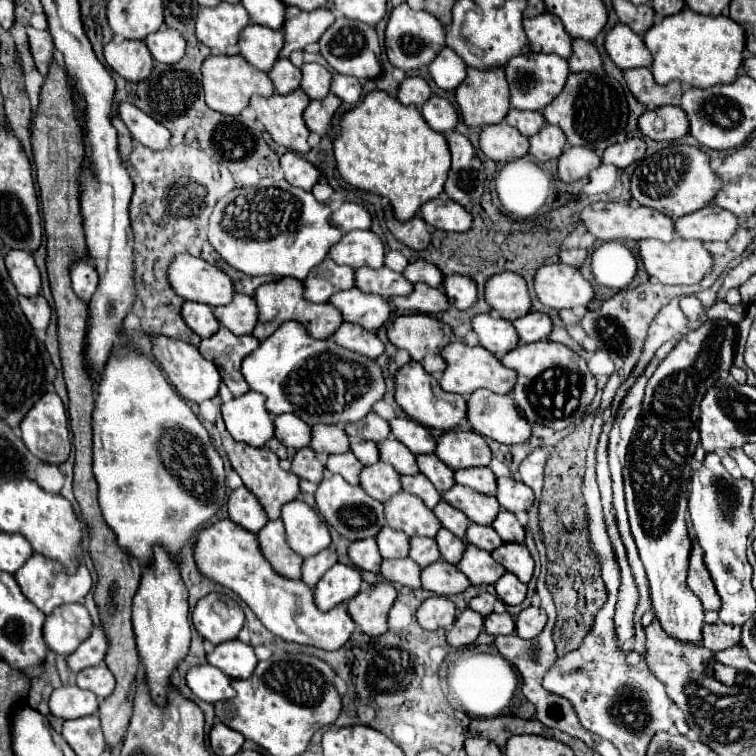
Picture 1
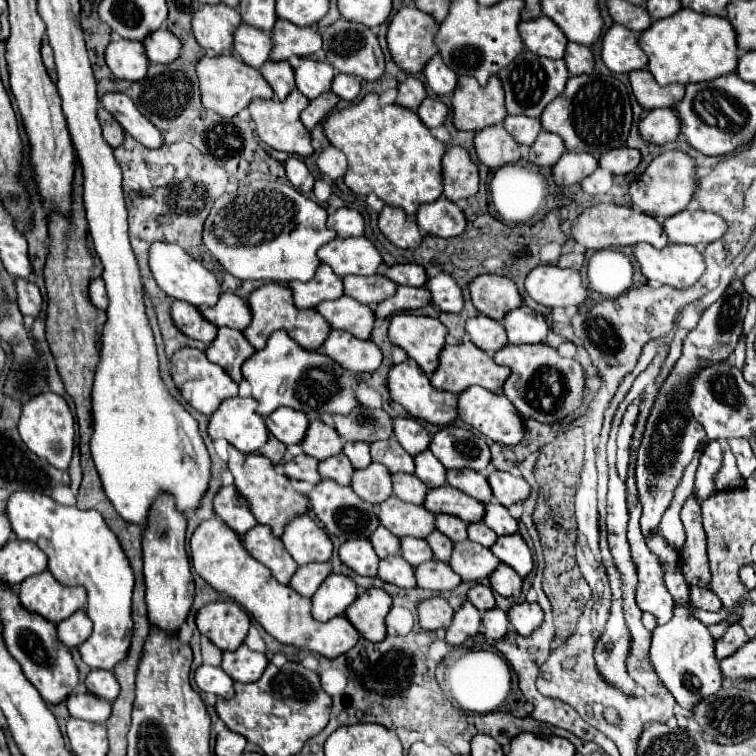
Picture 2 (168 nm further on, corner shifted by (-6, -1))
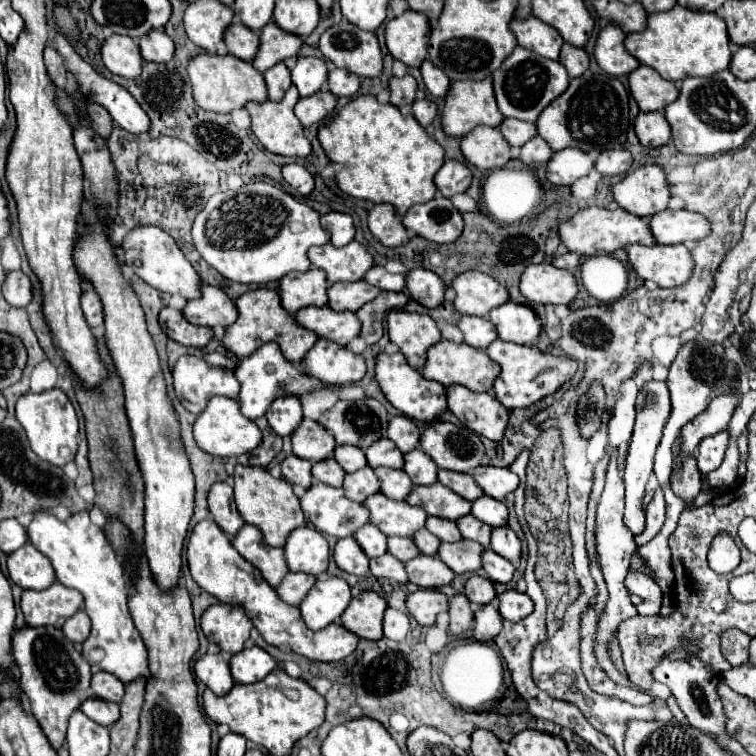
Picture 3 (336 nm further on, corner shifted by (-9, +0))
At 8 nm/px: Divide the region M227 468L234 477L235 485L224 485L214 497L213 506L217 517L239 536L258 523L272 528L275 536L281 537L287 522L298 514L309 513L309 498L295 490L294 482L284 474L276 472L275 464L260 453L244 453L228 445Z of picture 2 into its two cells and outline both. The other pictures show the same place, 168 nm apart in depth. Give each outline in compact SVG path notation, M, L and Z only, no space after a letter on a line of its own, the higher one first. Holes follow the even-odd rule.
M228 445L227 468L234 477L236 489L248 500L252 515L257 522L272 528L275 536L281 537L287 522L298 514L309 513L309 498L295 490L294 482L284 474L276 472L275 464L260 453L244 453Z
M224 485L214 497L213 506L220 521L240 537L259 523L252 515L248 500L238 493L236 485Z

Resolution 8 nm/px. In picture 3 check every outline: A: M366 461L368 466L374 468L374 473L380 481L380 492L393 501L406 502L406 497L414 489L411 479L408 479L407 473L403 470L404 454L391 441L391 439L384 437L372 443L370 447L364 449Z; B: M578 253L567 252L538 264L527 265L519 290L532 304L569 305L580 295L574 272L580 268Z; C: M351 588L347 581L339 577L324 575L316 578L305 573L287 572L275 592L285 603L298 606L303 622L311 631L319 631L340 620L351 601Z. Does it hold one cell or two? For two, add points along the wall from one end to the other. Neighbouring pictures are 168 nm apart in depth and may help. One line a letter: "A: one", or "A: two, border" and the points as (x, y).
A: two, border (374, 468), (376, 466), (389, 466), (401, 470)
B: two, border (550, 259), (554, 266), (569, 270), (573, 274)
C: two, border (316, 578), (307, 592), (298, 606)

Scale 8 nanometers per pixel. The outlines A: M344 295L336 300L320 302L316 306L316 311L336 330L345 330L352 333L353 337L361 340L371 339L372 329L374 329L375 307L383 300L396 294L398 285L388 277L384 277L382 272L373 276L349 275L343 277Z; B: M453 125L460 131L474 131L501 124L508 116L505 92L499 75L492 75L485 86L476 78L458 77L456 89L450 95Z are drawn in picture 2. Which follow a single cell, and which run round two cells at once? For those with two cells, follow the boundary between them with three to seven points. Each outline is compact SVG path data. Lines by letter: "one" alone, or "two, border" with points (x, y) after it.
A: two, border (344, 295), (351, 296), (373, 308)
B: one

